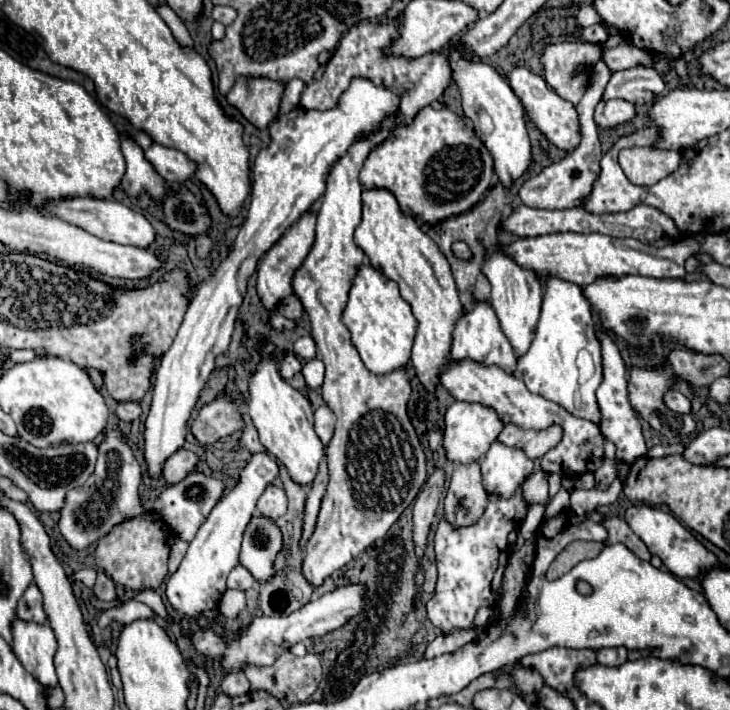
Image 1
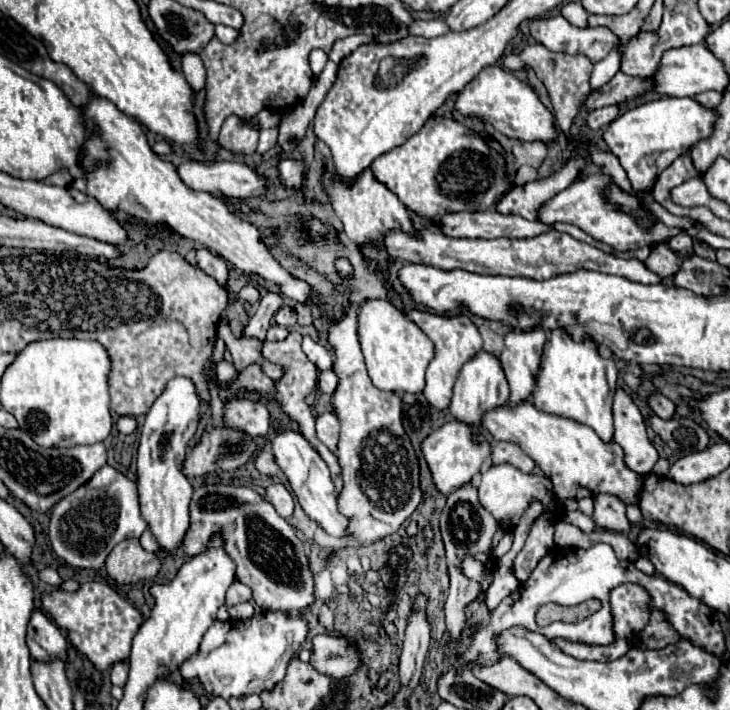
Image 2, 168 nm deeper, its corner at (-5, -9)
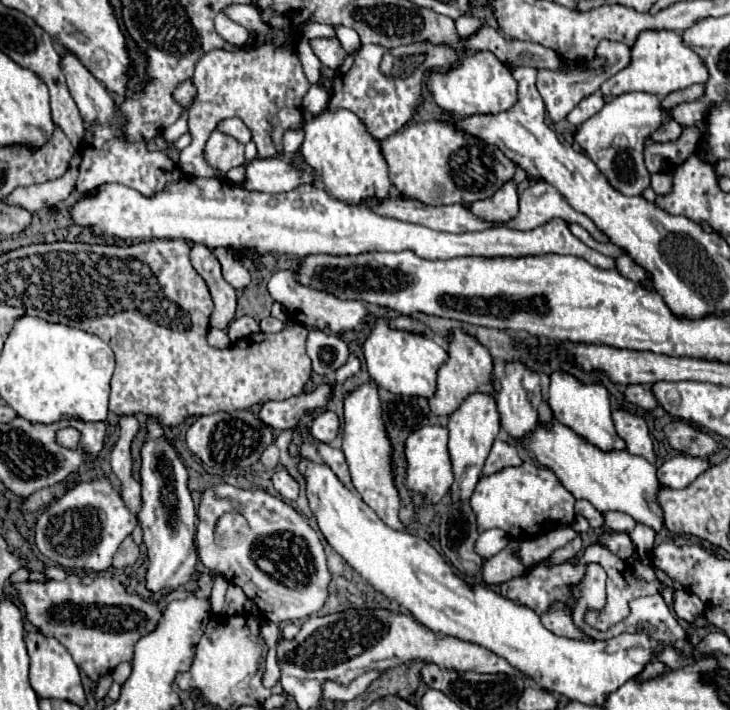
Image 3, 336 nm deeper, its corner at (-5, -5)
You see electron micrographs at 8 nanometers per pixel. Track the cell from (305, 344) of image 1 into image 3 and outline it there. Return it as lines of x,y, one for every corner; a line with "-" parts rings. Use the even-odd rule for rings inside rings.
322,330
308,332
306,350
312,360
312,370
326,378
332,378
334,370
340,368
350,354
348,344
342,338
330,332
322,332

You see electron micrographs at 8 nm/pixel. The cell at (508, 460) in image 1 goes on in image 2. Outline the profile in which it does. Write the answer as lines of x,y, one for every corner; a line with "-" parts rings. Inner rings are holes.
500,464
500,466
490,466
480,480
478,486
478,498
480,504
498,520
498,522
510,522
512,526
518,524
518,520
522,518
522,514
528,510
532,500
538,500
546,506
546,512
542,514
544,518
562,518
564,514
560,514
564,510
562,502
556,498
556,494
552,492
552,486
548,482
548,478
540,476
540,474
524,474
518,468
514,468
512,464

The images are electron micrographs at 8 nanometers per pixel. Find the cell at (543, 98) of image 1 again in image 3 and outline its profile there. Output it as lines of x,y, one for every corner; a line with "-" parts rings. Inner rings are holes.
472,52
464,58
460,68
446,72
430,72
428,90
432,92
436,104
460,118
476,114
500,114
510,110
518,102
518,82
514,80
510,68
490,52

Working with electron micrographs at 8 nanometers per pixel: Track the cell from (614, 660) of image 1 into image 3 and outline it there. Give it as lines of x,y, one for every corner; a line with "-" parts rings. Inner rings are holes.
552,606
550,612
540,616
542,624
556,636
564,636
564,638
574,638
574,640
586,640
586,642
594,642
594,638
586,636
568,614
562,612
562,606

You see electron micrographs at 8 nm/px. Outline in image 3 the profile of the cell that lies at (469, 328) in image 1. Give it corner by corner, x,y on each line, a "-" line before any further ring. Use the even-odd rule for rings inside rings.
484,392
470,394
458,406
458,410
450,414
448,432
450,432
448,450
450,450
450,456
454,458
454,470
462,472
460,474
460,500
468,500
474,492
474,486
480,480
480,474
482,474
484,462
490,454
492,442
500,432
500,412
496,408
496,398
492,394
484,394

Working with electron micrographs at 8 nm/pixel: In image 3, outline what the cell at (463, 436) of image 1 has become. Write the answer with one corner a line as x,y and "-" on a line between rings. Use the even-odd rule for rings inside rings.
422,426
420,430
412,432
410,438
406,440
406,458
408,458
406,486
426,494
426,500
430,504
440,502
454,482
452,460
448,454
448,430
442,426

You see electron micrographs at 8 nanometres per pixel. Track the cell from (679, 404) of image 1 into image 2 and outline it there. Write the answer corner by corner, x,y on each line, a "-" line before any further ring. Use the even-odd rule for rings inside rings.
650,394
648,396
648,406
650,406
650,410
656,414
656,416
660,416
660,418
672,418
672,414
674,414
674,402
672,400
668,400
666,396
662,396
662,394

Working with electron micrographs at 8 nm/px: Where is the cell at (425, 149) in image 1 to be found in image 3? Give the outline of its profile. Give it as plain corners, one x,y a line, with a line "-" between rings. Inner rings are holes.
418,122
404,126
380,142
382,156
390,170
392,184
404,198
420,200
428,206
438,204
472,204
490,198
496,190
512,180
516,164
496,146
484,144
472,134
458,130
450,122

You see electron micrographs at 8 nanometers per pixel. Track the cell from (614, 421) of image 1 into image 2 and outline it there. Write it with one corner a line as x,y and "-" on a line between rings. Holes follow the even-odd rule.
624,390
614,396
614,442
622,446
626,466
648,474
658,460
656,448
648,440
644,416

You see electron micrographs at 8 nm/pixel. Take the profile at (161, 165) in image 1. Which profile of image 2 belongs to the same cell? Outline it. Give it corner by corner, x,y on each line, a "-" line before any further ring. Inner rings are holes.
184,162
178,166
180,178
194,190
222,192
232,198
262,196
268,180
242,162
216,162
202,166
198,162

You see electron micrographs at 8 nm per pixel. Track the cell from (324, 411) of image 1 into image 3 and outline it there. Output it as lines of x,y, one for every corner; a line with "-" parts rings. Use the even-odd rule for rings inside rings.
330,410
318,414
318,416
314,418
312,426
310,426
312,436
314,436
316,440
320,440
320,442
326,442
326,444
330,444
330,442
338,436
338,430
340,430
340,420
338,420
338,416
336,416
334,412
330,412

